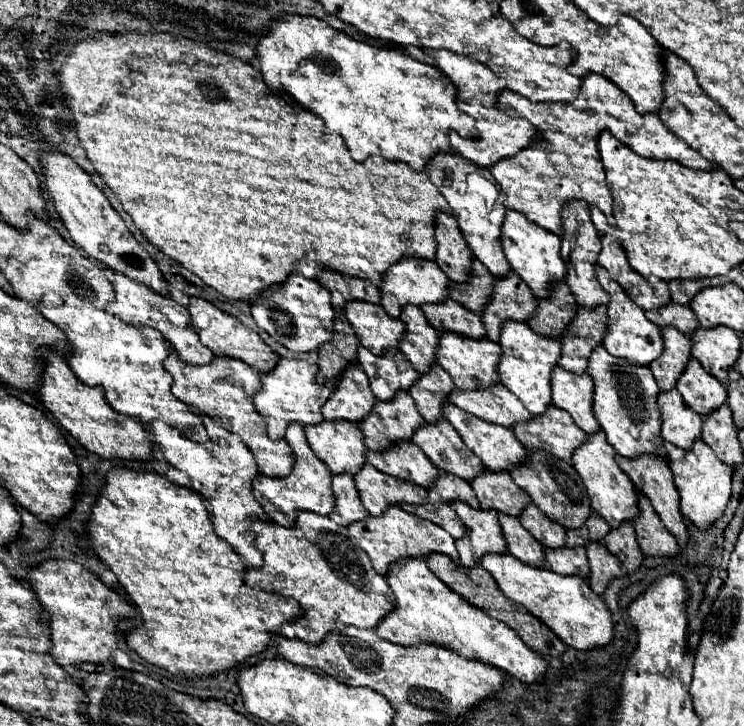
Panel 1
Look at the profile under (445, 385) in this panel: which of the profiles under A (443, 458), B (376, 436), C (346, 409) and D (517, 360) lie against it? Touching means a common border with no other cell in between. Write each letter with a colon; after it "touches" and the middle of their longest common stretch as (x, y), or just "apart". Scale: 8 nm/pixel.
A: touches (436, 422)
B: touches (417, 407)
C: apart
D: apart

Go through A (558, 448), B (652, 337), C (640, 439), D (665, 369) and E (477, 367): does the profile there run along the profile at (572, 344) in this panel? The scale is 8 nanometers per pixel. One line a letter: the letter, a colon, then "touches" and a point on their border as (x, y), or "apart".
A: apart
B: touches (606, 325)
C: touches (590, 356)
D: apart
E: apart

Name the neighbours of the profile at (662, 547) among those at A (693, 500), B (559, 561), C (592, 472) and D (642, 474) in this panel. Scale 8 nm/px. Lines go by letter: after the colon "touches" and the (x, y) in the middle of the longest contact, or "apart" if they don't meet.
A: apart
B: apart
C: touches (638, 508)
D: touches (661, 520)

